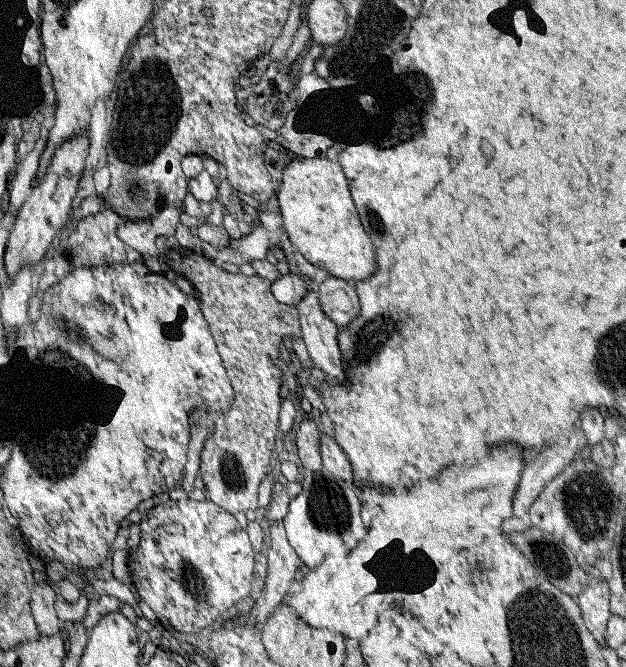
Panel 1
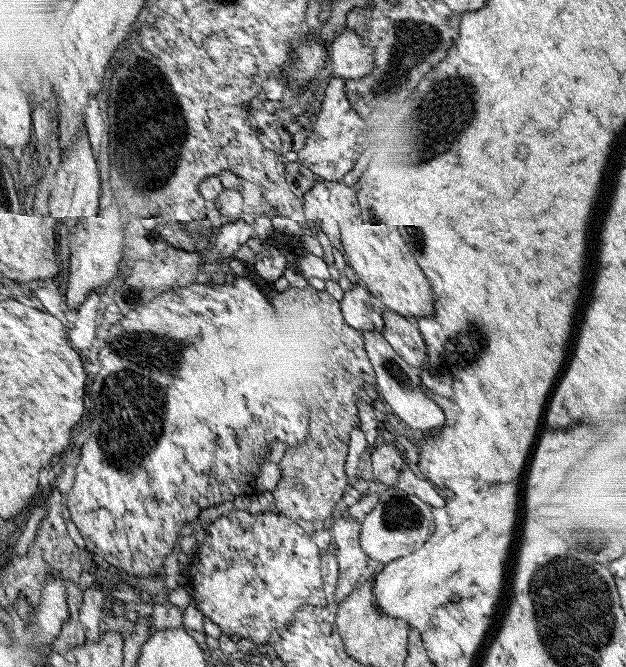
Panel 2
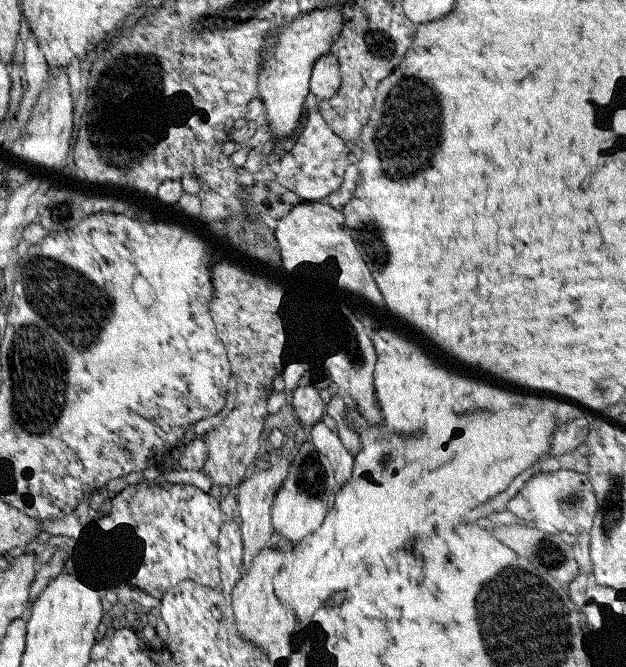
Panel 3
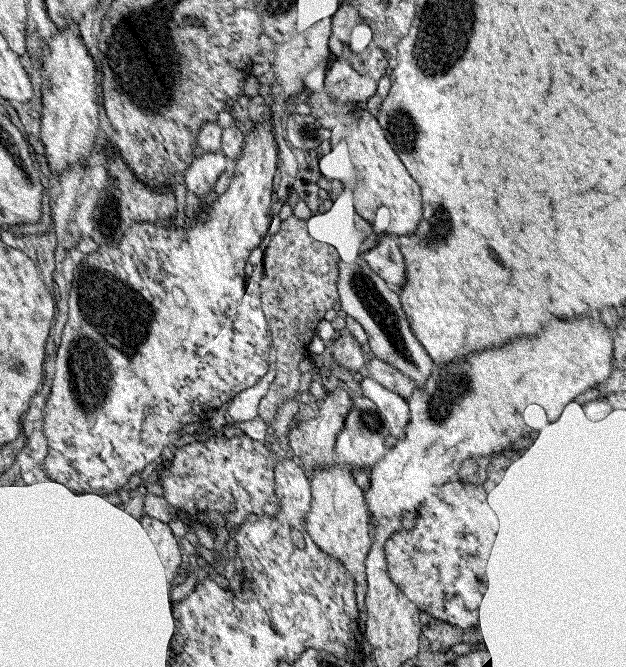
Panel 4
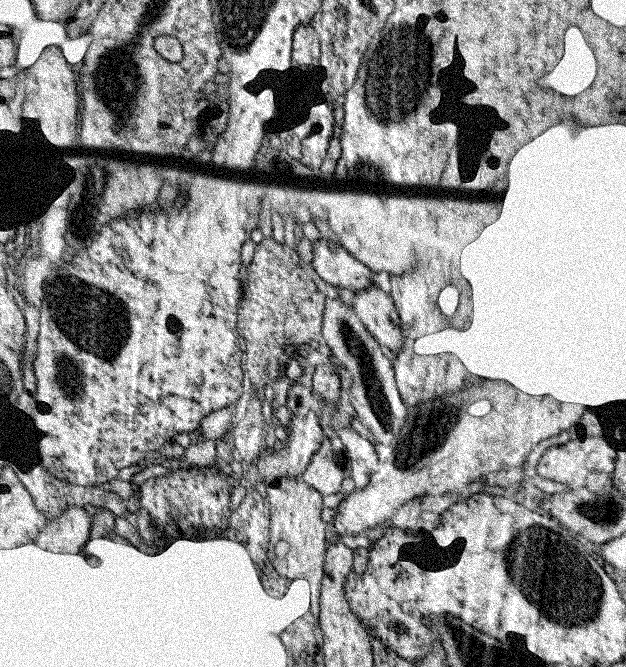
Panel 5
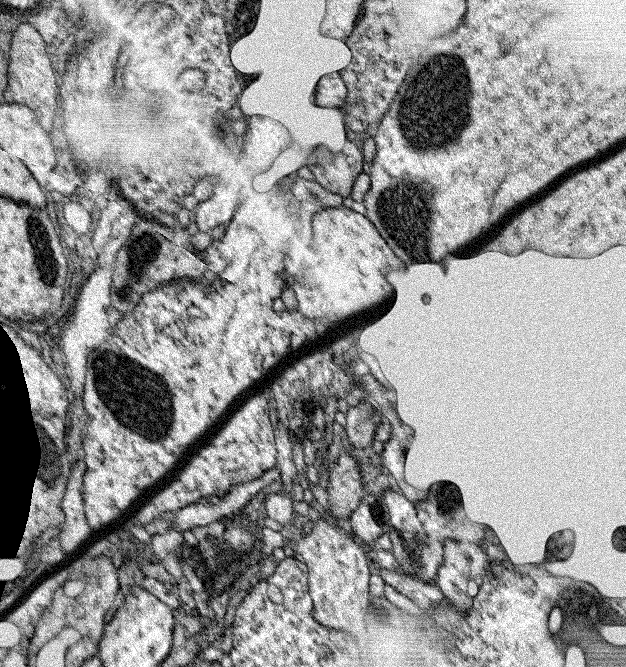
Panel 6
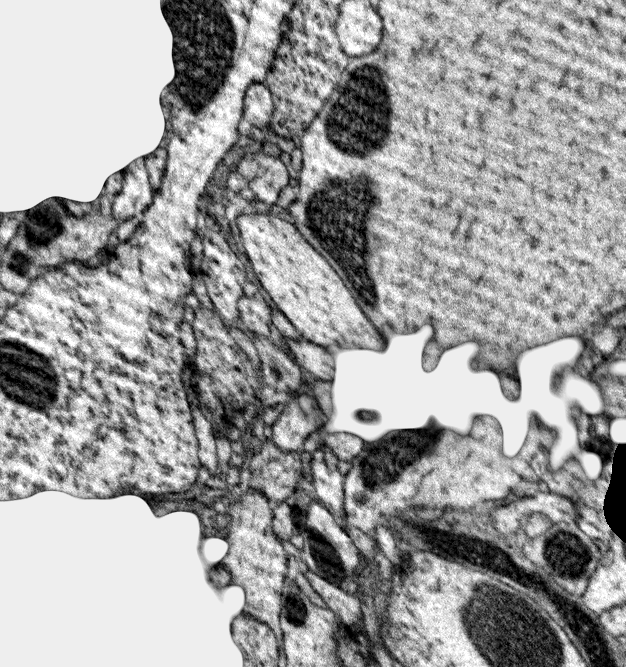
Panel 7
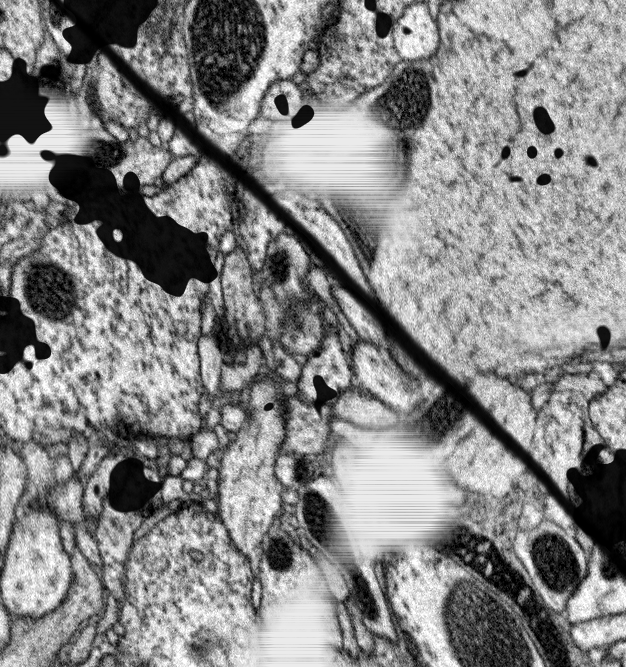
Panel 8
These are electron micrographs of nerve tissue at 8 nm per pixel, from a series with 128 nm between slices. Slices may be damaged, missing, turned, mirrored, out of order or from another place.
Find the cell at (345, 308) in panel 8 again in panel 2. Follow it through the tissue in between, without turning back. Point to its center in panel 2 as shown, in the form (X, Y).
(357, 310)

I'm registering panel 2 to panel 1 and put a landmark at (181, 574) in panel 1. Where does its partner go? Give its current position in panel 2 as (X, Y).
(254, 593)

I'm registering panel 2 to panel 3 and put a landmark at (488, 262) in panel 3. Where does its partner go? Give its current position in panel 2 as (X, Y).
(515, 211)

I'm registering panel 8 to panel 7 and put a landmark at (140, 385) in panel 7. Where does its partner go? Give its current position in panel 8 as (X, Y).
(165, 323)

